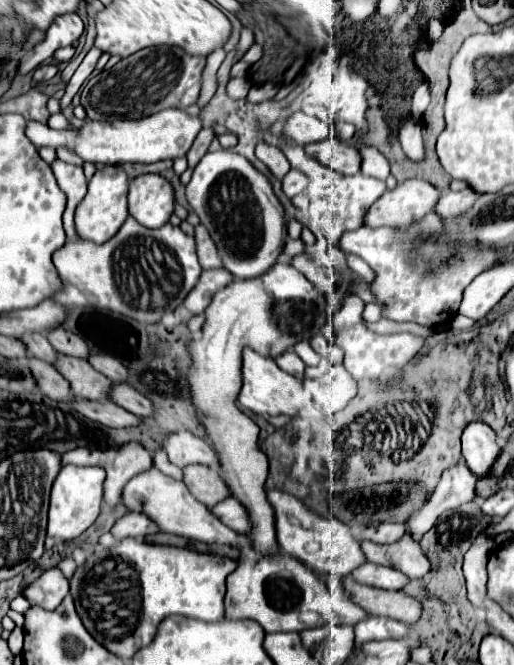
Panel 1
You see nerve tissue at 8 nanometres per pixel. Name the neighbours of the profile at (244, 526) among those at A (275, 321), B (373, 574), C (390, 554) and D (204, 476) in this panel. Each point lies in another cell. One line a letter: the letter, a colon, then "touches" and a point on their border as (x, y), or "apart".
A: touches (246, 510)
B: apart
C: apart
D: touches (220, 503)

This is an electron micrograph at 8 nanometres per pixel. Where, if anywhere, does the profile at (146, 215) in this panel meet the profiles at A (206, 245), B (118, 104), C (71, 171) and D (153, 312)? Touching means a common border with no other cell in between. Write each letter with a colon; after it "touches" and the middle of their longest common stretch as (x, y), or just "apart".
A: apart
B: apart
C: apart
D: touches (146, 226)

